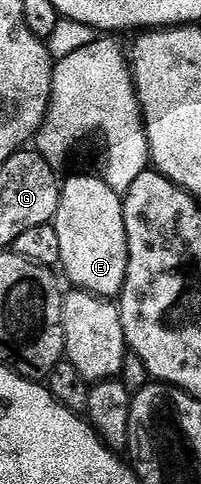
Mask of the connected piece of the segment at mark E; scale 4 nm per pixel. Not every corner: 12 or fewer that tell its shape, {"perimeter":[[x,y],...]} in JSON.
{"perimeter":[[103,177],[63,179],[54,219],[71,285],[115,299],[128,241]]}

